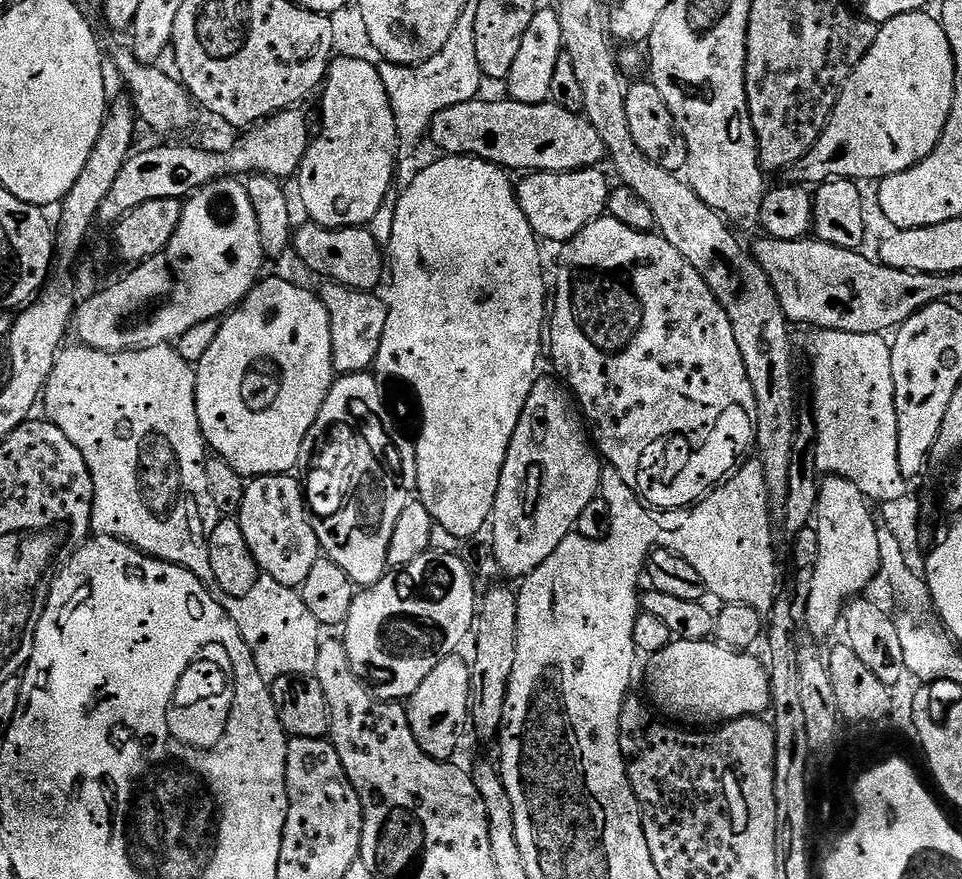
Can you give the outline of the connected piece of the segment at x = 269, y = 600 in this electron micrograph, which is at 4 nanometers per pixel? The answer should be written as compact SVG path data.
M262 574L259 579L256 580L253 589L251 589L248 594L244 594L242 596L224 596L222 603L224 605L224 608L228 611L228 616L238 626L238 630L242 634L242 638L246 642L246 646L252 651L252 657L254 658L254 662L256 663L258 674L262 674L262 678L266 682L277 680L278 678L282 678L283 676L306 676L315 673L316 663L318 662L318 646L320 645L320 641L322 639L322 633L320 633L322 632L322 625L318 621L316 621L314 614L310 614L310 610L306 610L304 600L302 599L302 597L300 597L300 593L299 591L297 591L297 589L286 587L280 584L280 582L276 582L274 578Z

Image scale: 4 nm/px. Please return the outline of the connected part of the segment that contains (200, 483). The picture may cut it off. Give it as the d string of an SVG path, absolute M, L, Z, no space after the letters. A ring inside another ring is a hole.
M72 342L67 346L61 347L56 353L56 361L50 370L50 378L46 382L42 393L43 415L86 458L86 466L90 470L90 478L94 482L94 502L92 503L92 526L91 531L96 536L113 536L116 540L125 540L130 546L134 546L140 552L154 557L155 560L165 560L171 564L177 564L183 568L189 568L199 580L208 582L212 580L212 571L208 561L208 536L214 530L222 515L216 509L216 503L207 490L207 470L205 468L206 445L204 435L198 422L198 410L196 409L196 370L191 364L187 364L180 355L177 354L175 347L168 344L150 346L146 350L137 352L103 352L97 348L90 348L83 342Z

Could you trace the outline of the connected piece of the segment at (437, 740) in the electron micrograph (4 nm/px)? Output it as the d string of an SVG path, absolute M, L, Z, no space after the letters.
M459 655L446 657L430 674L426 674L426 682L418 686L418 690L407 701L410 730L418 742L418 746L428 756L445 762L453 759L456 743L460 740L460 727L466 724L470 716L470 668L459 660Z

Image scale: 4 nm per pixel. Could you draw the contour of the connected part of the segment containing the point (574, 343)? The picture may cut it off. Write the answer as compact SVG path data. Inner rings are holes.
M605 214L599 220L589 222L577 236L563 245L561 252L564 253L560 256L560 273L556 276L556 305L550 308L550 340L552 336L555 375L570 389L601 457L616 468L618 474L622 474L626 486L630 486L645 505L671 510L684 510L695 505L745 463L747 456L744 455L750 452L754 444L754 390L750 386L738 342L734 342L734 330L730 330L726 310L722 310L702 274L698 274L698 270L694 270L694 266L690 266L690 262L686 262L686 258L682 258L682 254L678 254L678 250L674 250L674 246L670 246L663 236L639 232L618 222L613 216Z

